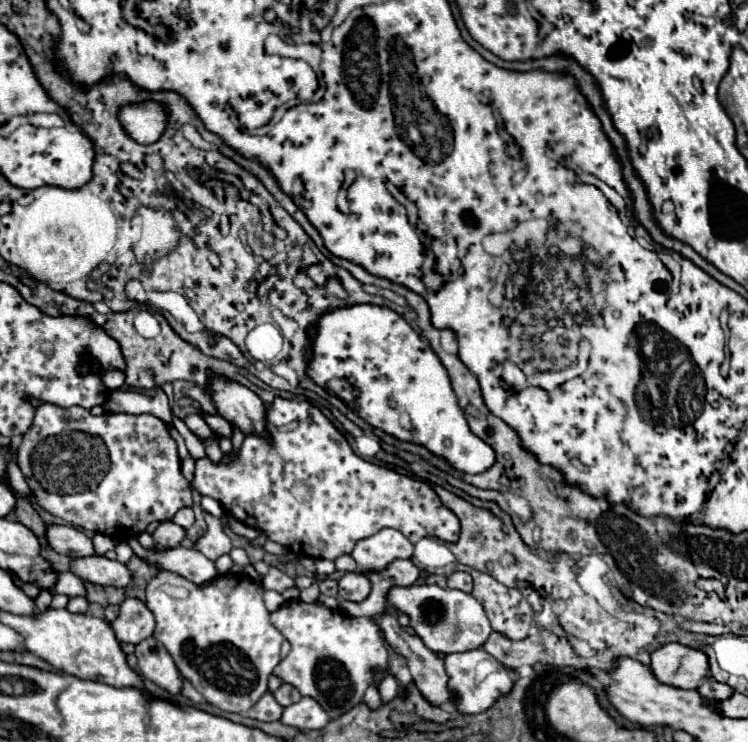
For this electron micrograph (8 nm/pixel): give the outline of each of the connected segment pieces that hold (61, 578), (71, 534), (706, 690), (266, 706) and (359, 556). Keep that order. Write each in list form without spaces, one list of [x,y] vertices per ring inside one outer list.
[[[56,572],[56,582],[52,586],[52,592],[54,594],[66,594],[68,598],[74,598],[74,596],[86,596],[86,588],[84,588],[84,582],[74,576],[72,572]]]
[[[46,524],[46,542],[58,554],[64,554],[70,558],[96,554],[92,540],[70,524]]]
[[[704,678],[702,684],[698,686],[700,696],[704,698],[712,698],[712,700],[726,700],[732,696],[732,688],[728,684],[716,682],[714,678]]]
[[[266,692],[266,694],[248,710],[248,716],[250,716],[250,718],[256,718],[256,720],[262,720],[262,722],[276,722],[276,720],[280,720],[282,710],[284,710],[284,708],[274,700],[274,694],[272,694],[272,692]]]
[[[384,528],[378,534],[360,540],[352,552],[352,558],[358,562],[358,570],[380,572],[398,558],[412,558],[412,548],[412,542],[408,542],[404,534]]]

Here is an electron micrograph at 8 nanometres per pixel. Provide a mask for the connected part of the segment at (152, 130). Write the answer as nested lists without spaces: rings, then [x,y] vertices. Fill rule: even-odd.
[[[156,100],[126,104],[118,110],[118,122],[138,144],[158,142],[168,126],[168,108]]]

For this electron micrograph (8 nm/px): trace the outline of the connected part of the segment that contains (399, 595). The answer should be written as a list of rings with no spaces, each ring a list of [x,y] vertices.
[[[392,586],[386,594],[386,604],[410,618],[410,628],[424,640],[424,644],[436,654],[466,652],[482,648],[488,640],[492,626],[482,604],[462,590],[440,588],[440,586]]]

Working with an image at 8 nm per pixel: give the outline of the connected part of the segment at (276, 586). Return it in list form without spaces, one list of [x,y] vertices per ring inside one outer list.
[[[270,566],[268,574],[262,580],[262,586],[268,590],[276,590],[282,592],[286,586],[294,586],[294,580],[290,576],[286,576],[282,570],[278,570],[276,566]]]

